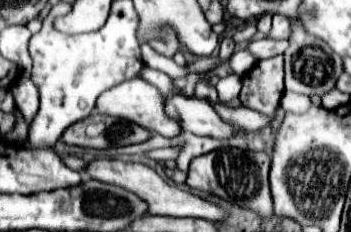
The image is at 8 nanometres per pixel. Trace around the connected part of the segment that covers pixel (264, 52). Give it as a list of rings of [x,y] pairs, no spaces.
[[[260,39],[260,41],[248,43],[248,49],[256,55],[256,59],[270,59],[274,55],[284,53],[288,49],[288,41],[286,39],[282,39],[282,41],[278,41],[278,39],[272,39],[272,41]]]

